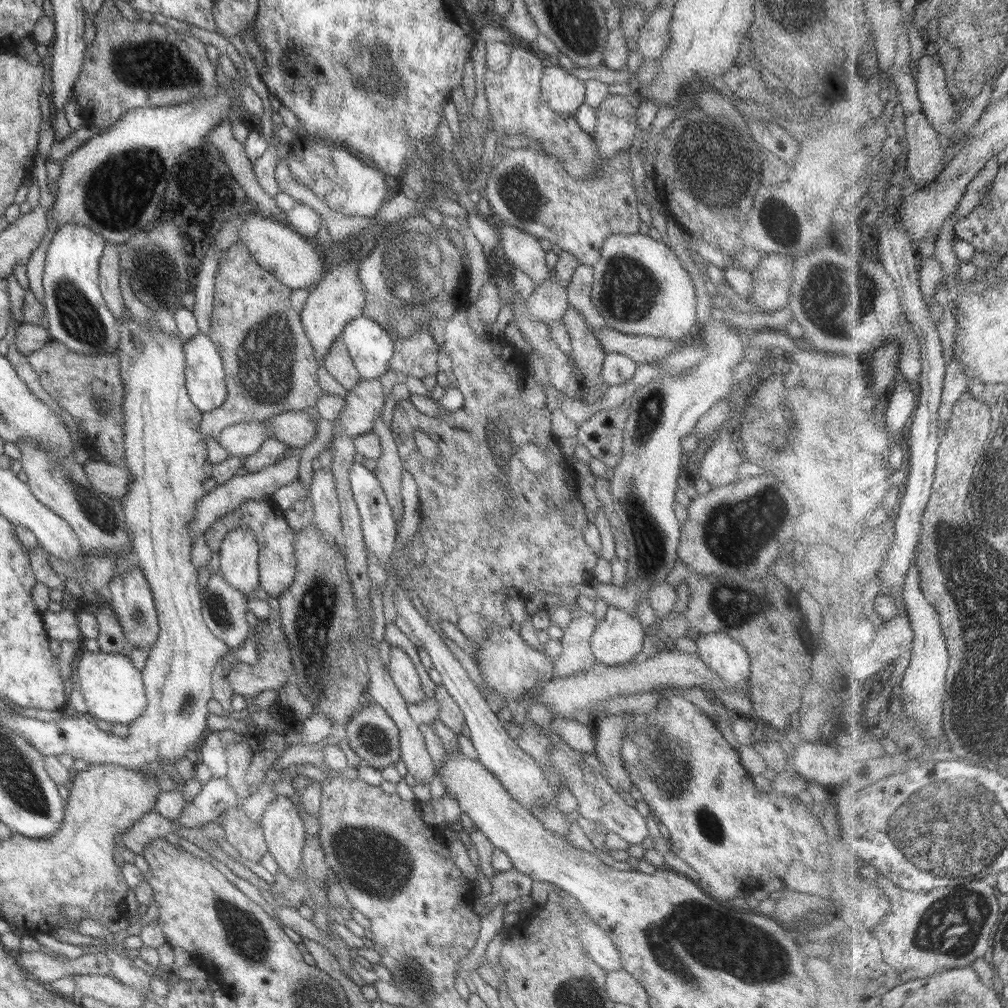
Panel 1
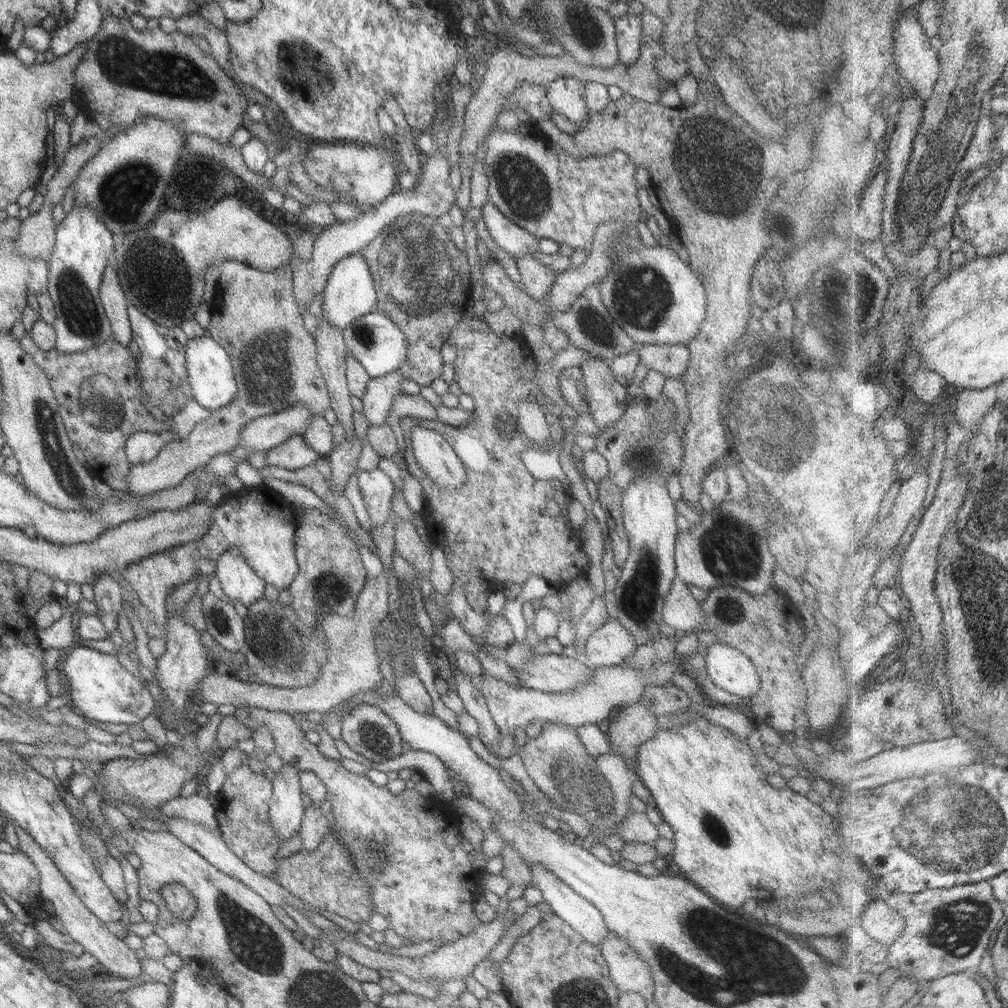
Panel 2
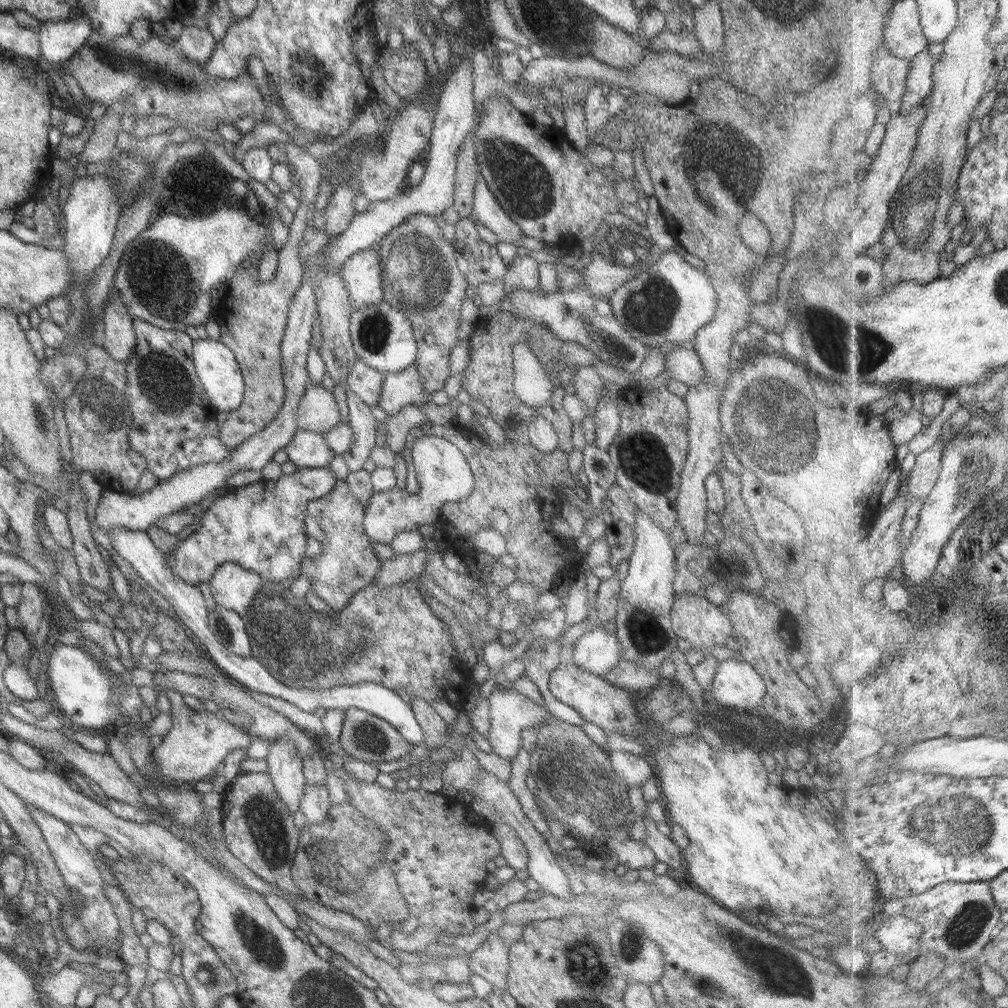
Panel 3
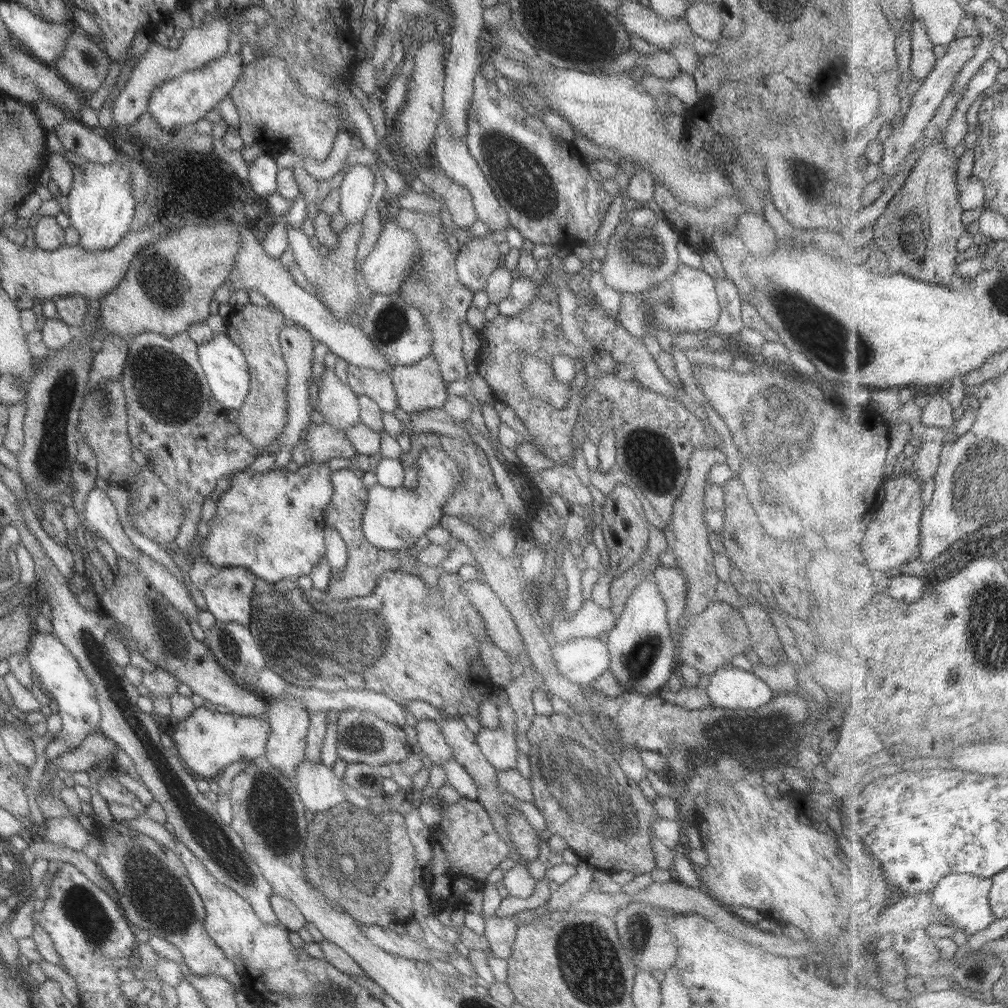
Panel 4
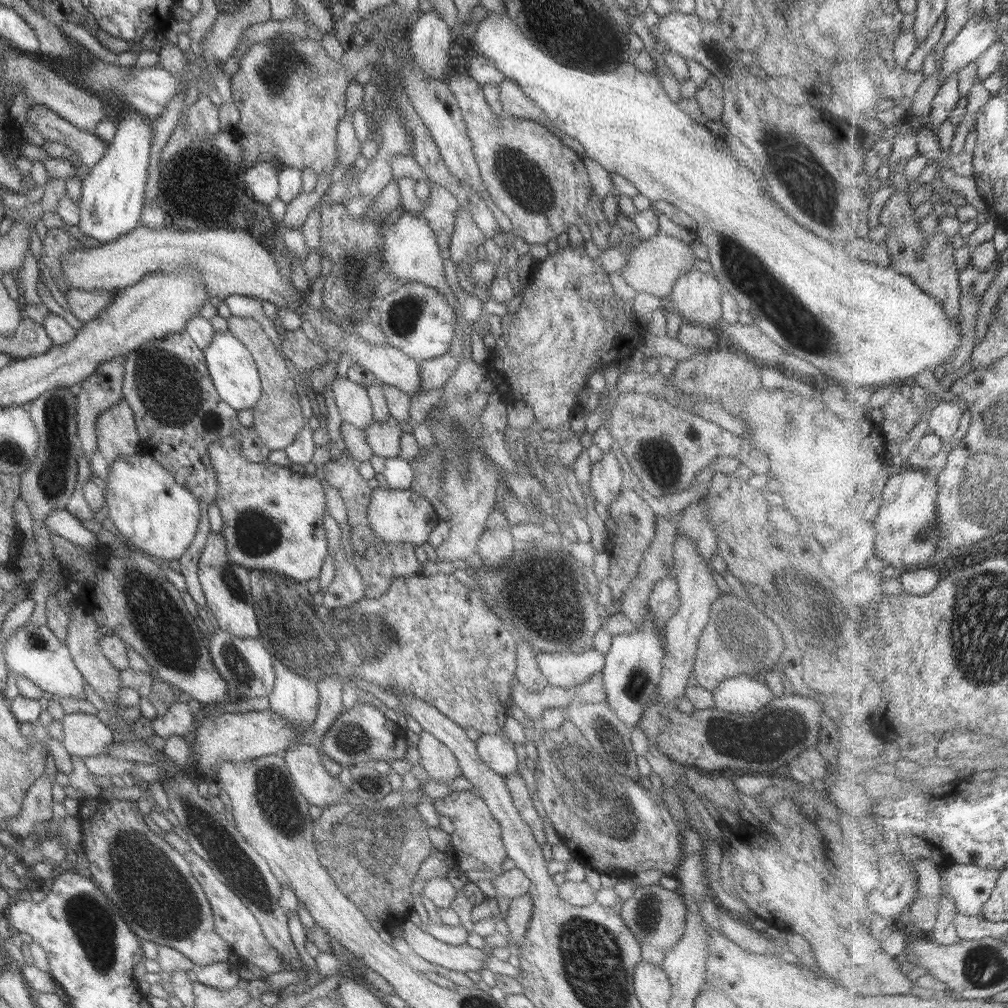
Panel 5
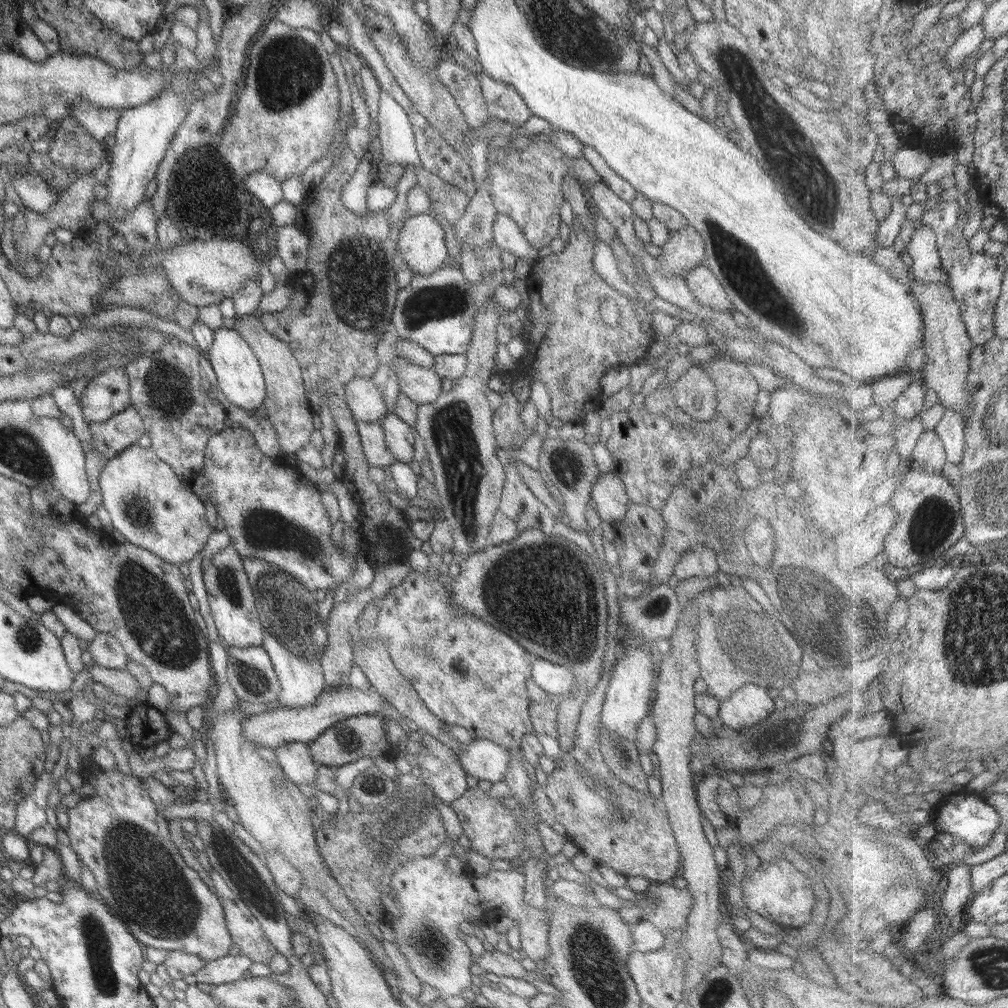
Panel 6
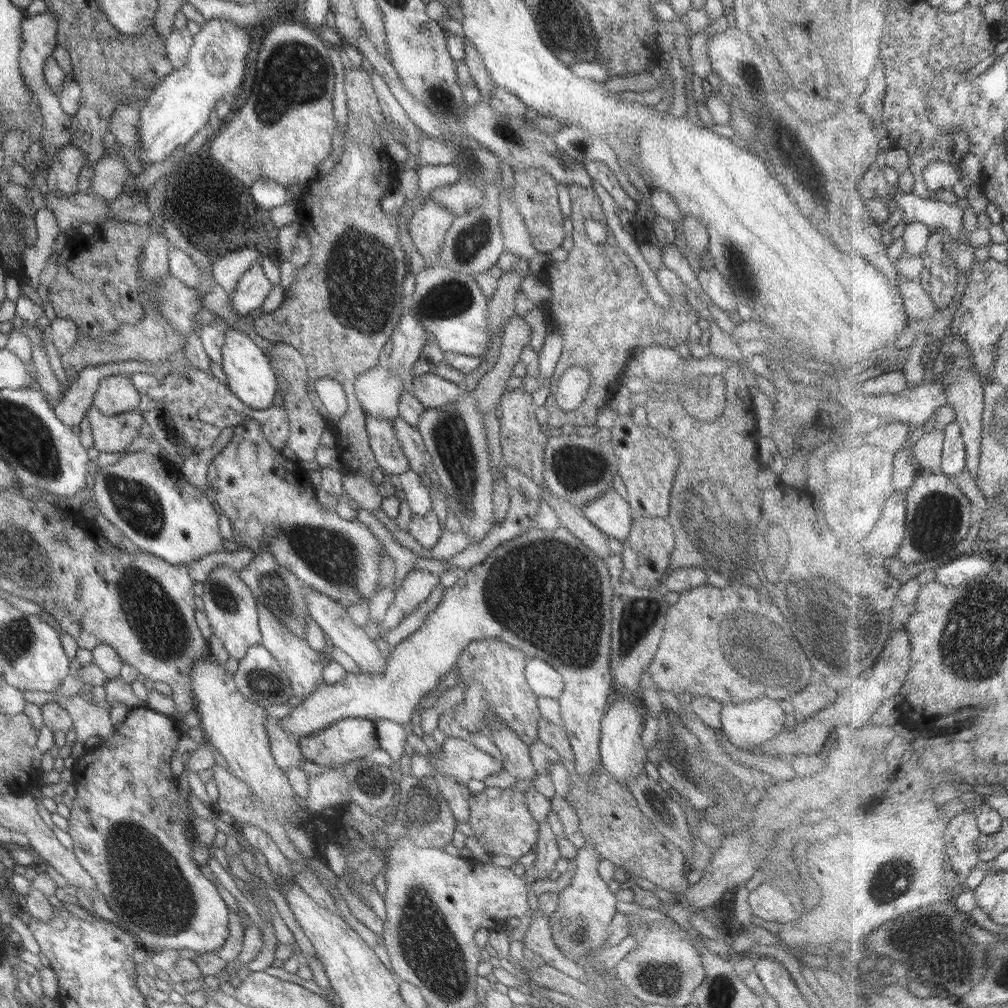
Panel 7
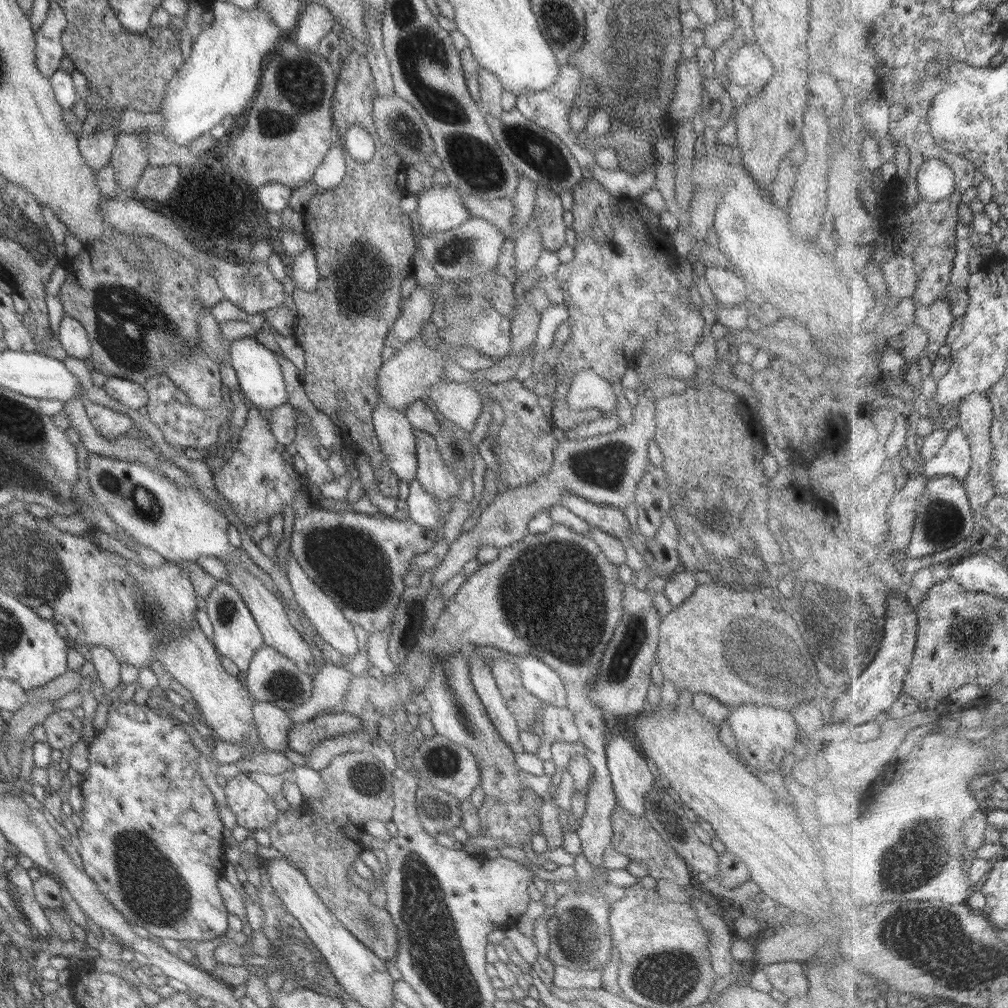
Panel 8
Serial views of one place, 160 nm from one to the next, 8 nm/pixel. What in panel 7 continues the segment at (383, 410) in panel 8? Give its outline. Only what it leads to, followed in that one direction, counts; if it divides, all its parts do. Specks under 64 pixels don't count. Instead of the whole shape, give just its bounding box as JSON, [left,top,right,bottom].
[365,415,410,476]

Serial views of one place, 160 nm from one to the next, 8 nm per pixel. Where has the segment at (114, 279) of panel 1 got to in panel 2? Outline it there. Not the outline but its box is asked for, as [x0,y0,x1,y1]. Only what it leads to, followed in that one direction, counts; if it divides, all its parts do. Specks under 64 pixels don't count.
[98,267,131,347]

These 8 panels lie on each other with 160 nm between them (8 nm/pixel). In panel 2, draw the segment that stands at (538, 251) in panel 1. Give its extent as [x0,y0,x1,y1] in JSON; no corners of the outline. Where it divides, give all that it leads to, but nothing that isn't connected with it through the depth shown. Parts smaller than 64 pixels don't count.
[480,200,537,259]

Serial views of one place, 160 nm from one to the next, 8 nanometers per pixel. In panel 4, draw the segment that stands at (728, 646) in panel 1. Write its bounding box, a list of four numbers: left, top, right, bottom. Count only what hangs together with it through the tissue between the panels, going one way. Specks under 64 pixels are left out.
[702,664,774,710]

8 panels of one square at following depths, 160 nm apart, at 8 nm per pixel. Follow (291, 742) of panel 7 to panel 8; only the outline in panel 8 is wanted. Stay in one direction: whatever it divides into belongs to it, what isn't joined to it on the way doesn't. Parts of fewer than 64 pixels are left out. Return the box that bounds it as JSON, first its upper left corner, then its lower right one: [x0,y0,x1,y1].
[252,700,293,754]

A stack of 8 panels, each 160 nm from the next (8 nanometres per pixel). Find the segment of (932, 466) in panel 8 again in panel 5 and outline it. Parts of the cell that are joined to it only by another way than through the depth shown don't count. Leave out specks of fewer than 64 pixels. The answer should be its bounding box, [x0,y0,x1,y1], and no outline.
[929,402,963,448]

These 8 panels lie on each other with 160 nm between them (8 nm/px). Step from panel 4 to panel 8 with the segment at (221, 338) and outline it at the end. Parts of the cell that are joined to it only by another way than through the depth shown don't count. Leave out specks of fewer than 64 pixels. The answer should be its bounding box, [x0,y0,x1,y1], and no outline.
[227,336,288,411]

